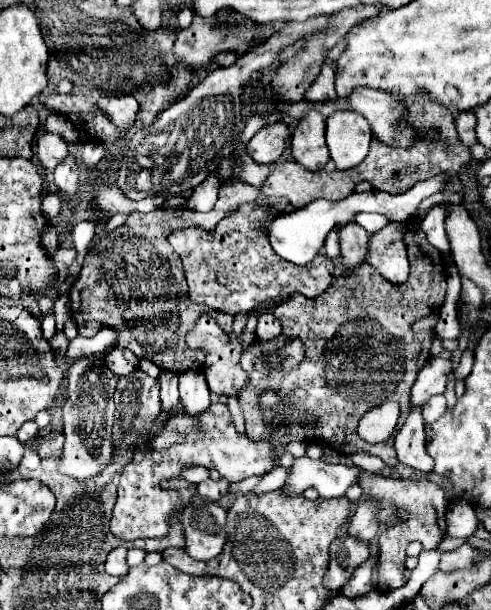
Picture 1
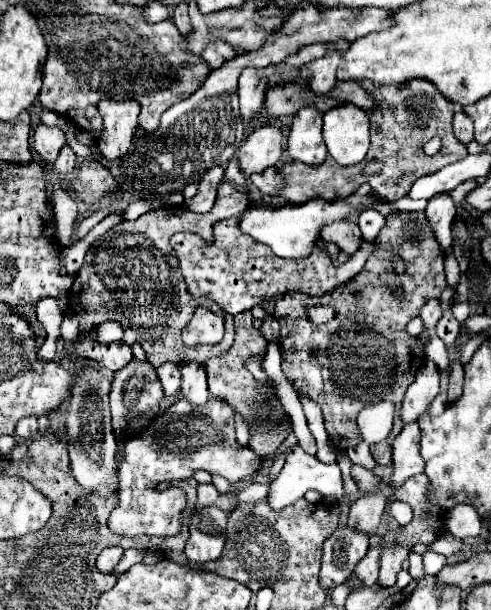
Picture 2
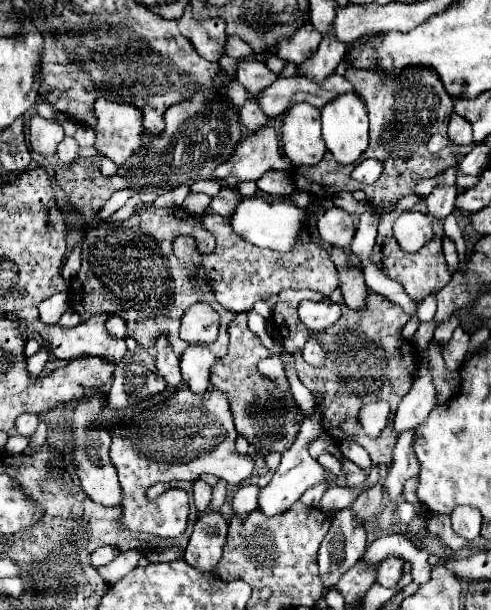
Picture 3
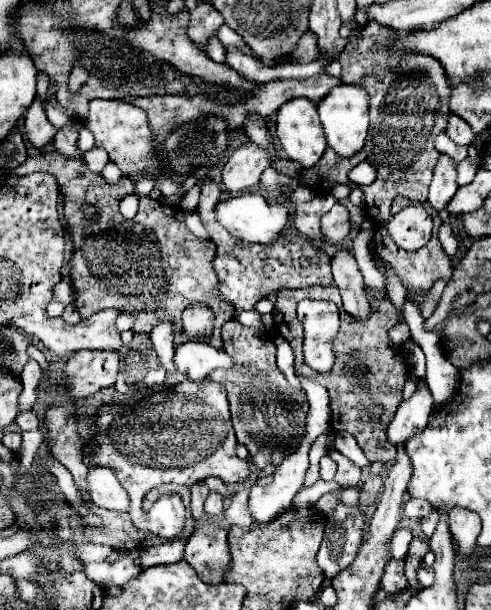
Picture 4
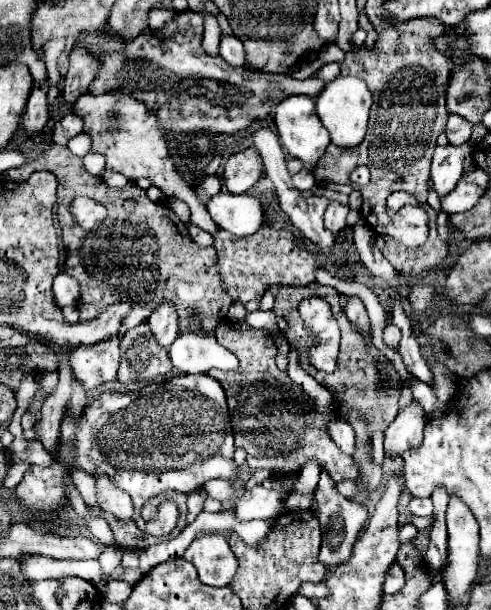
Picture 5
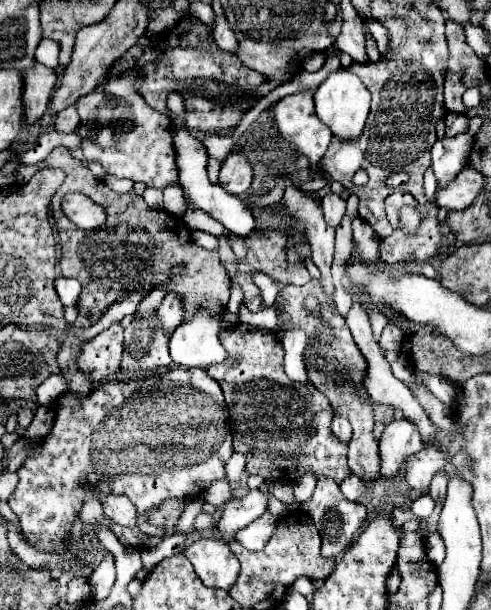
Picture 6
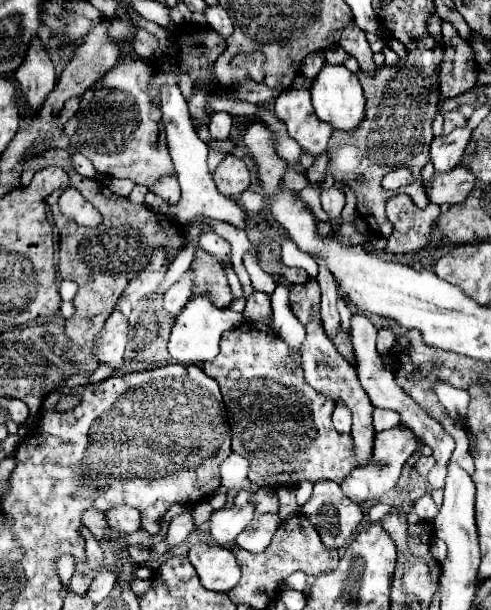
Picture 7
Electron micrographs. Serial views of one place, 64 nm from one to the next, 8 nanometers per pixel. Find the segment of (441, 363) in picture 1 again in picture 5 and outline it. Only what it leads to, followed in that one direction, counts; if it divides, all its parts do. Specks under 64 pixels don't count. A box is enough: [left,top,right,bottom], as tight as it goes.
[384,402,426,458]

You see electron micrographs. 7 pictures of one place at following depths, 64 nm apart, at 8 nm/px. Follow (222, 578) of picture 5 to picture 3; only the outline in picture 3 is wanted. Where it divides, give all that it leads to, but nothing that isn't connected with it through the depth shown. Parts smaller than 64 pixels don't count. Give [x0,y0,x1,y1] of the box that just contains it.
[184,510,228,574]

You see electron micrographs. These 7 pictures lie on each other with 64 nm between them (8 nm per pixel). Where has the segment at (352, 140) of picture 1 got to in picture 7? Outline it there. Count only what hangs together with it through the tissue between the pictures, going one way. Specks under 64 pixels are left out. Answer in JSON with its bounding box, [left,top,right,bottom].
[310,64,366,130]

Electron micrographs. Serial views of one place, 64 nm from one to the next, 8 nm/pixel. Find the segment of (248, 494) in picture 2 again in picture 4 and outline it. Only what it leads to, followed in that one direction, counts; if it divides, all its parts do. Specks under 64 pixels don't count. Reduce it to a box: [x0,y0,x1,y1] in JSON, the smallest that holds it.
[222,488,254,528]

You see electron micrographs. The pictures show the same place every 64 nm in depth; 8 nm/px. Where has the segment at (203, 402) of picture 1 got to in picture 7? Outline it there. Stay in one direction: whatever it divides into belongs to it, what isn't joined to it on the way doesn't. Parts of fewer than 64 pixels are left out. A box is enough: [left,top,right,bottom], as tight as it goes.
[168,294,242,364]

